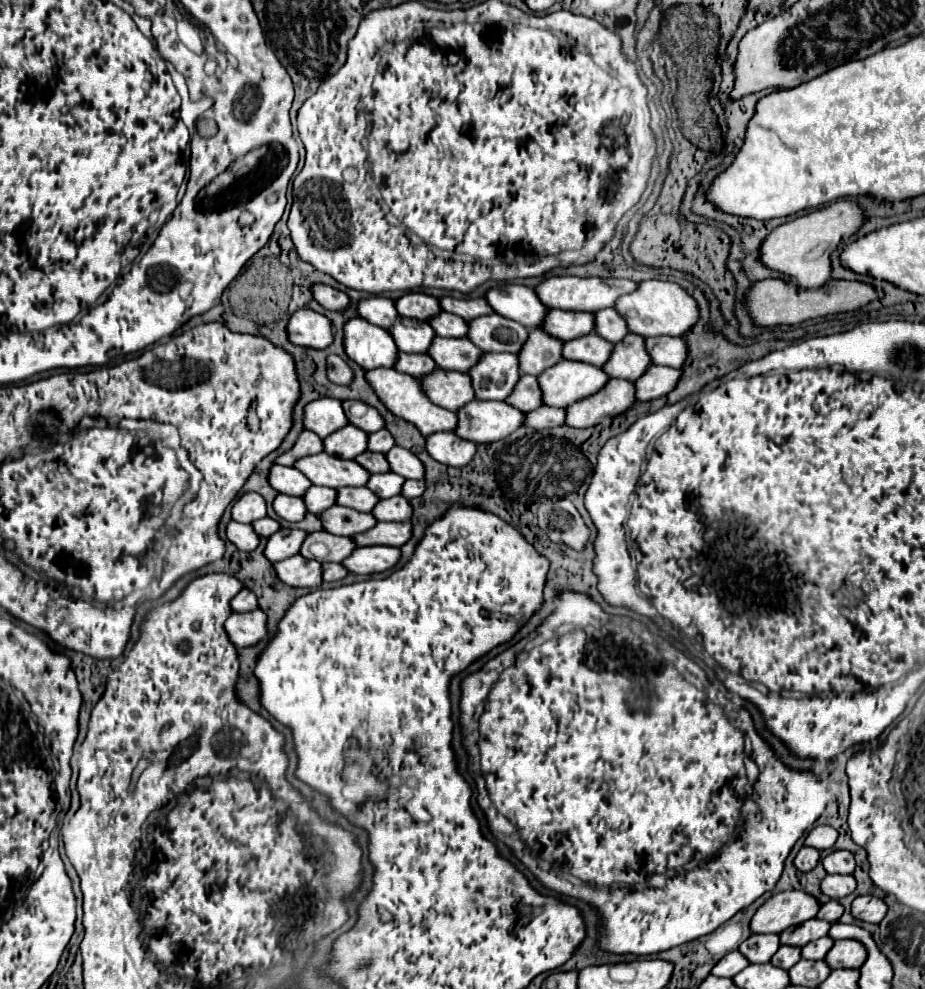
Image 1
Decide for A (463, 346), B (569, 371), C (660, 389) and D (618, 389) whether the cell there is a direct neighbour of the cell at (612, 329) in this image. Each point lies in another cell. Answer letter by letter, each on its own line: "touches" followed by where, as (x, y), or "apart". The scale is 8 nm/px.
A: apart
B: apart
C: apart
D: apart

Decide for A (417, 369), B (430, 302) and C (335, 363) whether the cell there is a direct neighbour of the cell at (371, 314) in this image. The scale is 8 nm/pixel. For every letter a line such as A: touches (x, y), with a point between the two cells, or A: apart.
A: apart
B: touches (396, 308)
C: apart

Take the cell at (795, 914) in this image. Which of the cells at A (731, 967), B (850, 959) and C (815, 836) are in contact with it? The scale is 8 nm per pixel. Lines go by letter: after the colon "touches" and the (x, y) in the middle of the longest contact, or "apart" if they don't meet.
A: apart
B: apart
C: apart

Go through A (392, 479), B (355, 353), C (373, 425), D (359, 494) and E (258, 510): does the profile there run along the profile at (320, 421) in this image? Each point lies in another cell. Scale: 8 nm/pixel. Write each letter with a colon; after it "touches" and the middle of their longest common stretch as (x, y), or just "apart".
A: apart
B: apart
C: touches (345, 412)
D: apart
E: apart

